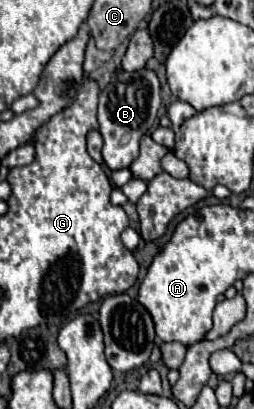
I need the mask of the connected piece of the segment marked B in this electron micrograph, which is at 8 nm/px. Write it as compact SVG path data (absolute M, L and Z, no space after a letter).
M144 67L140 71L120 71L100 93L98 123L100 123L100 133L104 137L102 157L108 169L128 167L138 157L138 141L142 135L150 131L150 127L156 121L156 113L162 105L160 91L162 89L158 75L152 69Z

